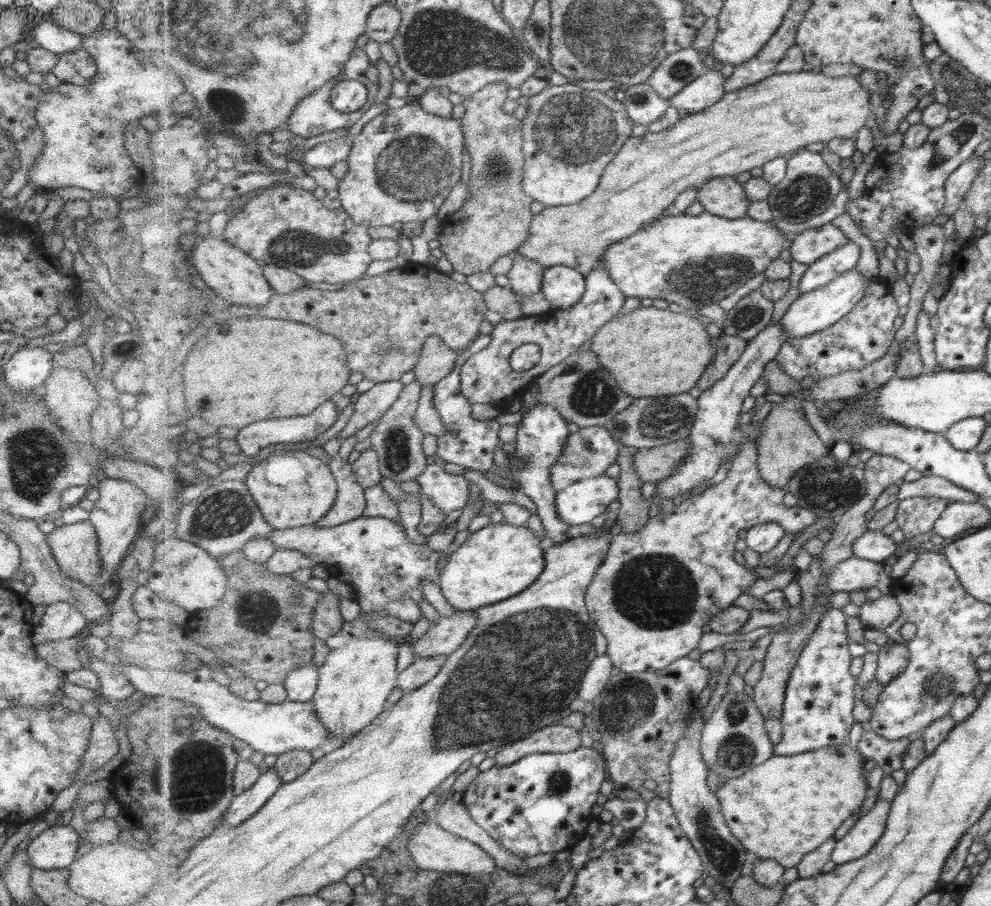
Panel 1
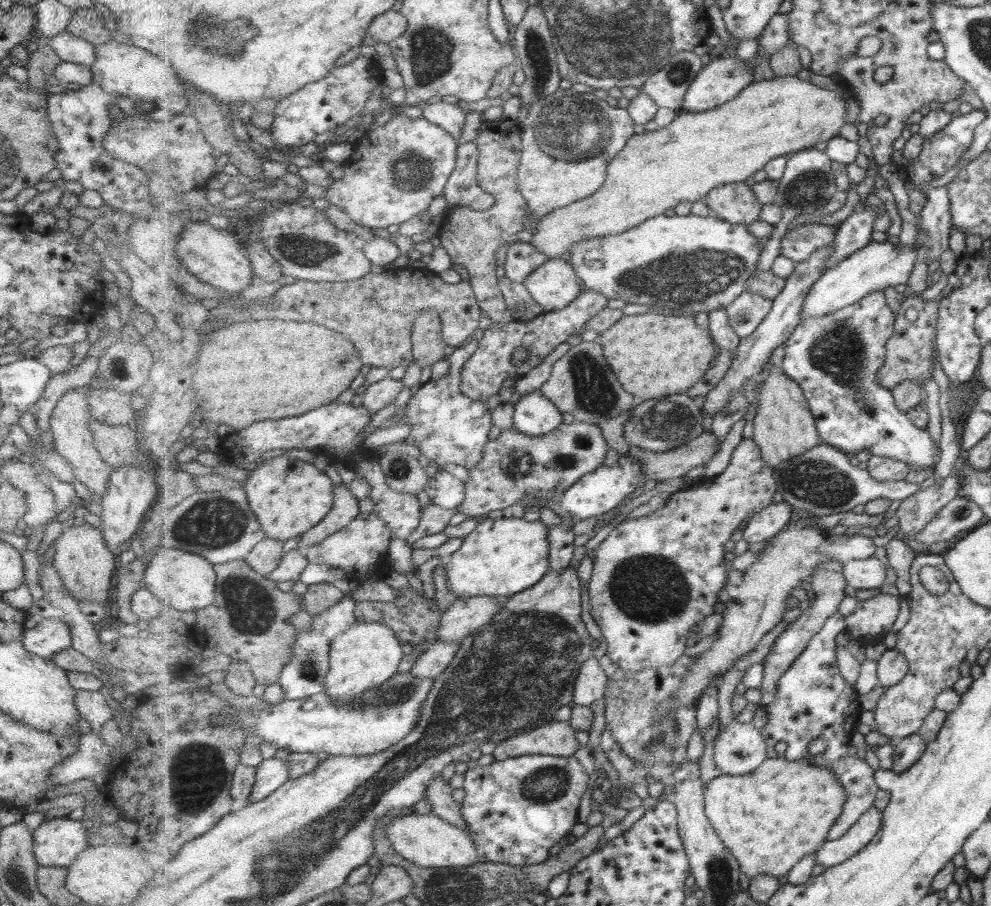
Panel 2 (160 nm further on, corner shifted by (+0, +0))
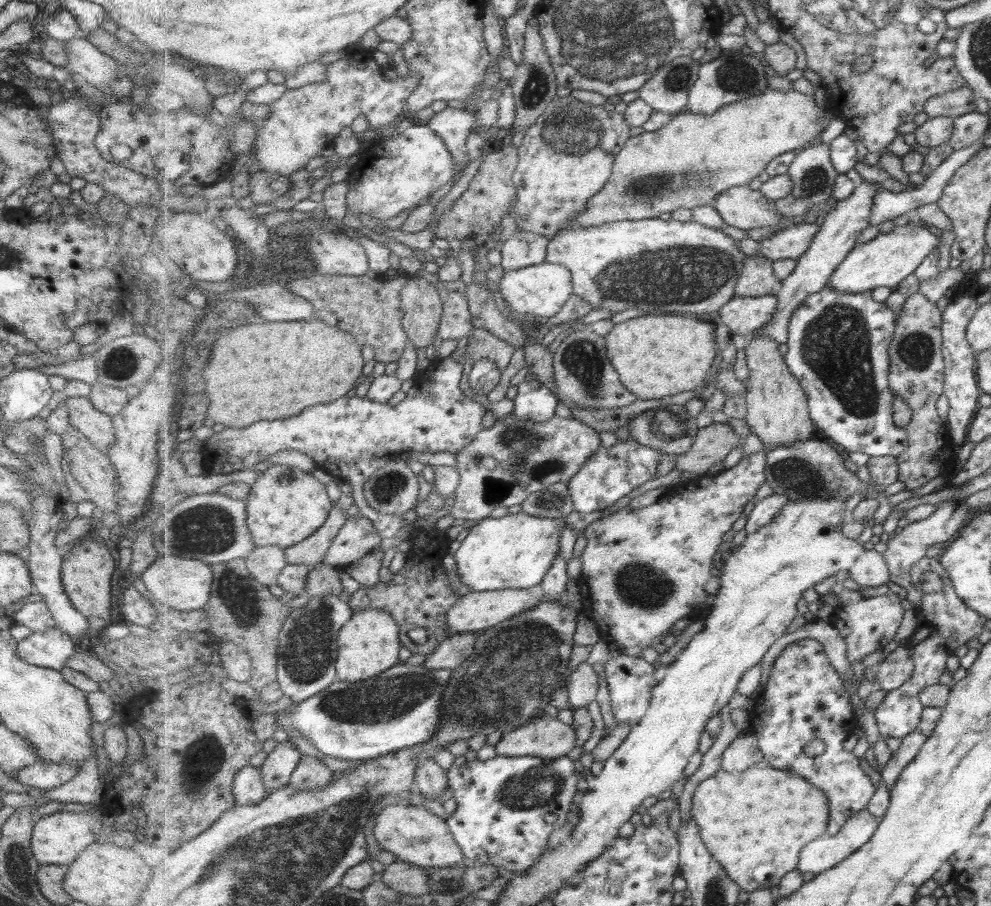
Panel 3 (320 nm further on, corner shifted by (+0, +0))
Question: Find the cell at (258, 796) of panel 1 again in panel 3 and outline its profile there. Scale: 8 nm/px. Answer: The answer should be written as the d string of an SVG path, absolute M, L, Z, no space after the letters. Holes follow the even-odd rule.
M293 742L278 743L261 766L264 783L271 790L290 784L292 774L301 760L301 752Z

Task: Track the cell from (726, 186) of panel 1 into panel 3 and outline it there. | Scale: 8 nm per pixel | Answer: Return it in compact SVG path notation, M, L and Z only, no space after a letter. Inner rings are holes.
M738 186L722 192L713 206L727 224L741 230L753 228L771 228L771 226L789 227L788 218L779 214L775 201L767 198L760 189Z

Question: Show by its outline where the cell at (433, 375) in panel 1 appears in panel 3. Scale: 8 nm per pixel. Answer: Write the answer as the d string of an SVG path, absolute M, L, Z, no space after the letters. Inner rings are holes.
M413 275L401 291L405 316L402 324L406 329L411 345L425 348L433 344L435 334L439 335L444 313L442 296L436 283Z

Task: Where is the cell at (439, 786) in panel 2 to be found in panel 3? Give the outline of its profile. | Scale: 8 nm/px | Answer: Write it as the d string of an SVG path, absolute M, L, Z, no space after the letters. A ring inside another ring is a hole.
M423 755L418 760L418 770L415 773L415 788L426 798L440 800L442 794L449 789L446 770L434 759Z

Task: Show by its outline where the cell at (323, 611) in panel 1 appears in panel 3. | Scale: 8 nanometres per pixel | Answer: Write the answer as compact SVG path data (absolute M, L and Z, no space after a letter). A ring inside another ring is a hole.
M323 563L312 567L306 582L305 595L308 597L326 594L339 596L343 590L344 577L341 569Z

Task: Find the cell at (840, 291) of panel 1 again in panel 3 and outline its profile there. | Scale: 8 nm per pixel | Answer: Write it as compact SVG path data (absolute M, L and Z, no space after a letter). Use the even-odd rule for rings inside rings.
M902 225L891 232L879 233L873 240L860 243L838 266L829 285L840 293L858 293L901 284L939 246L938 232L929 226Z

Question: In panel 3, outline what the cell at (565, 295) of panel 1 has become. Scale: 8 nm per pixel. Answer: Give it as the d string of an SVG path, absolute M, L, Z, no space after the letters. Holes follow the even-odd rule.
M544 263L533 265L519 270L505 271L498 290L504 300L517 311L525 314L536 314L543 321L559 314L565 302L574 293L573 274L569 268L562 264Z

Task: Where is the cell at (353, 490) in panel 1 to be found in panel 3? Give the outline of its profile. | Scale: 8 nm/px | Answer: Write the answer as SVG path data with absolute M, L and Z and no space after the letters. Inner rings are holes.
M335 503L326 523L314 535L285 549L287 563L311 567L322 563L346 520L345 508Z

